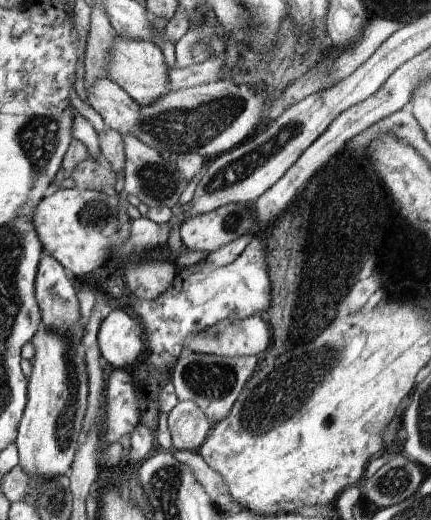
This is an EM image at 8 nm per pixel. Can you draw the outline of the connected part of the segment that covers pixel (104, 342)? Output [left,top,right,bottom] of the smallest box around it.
[98,309,144,370]

